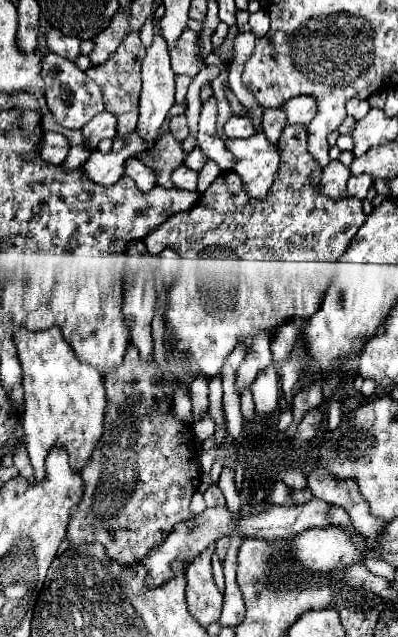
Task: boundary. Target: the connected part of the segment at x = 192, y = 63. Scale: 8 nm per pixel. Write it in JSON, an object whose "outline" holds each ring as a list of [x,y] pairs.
{"outline":[[[185,30],[177,42],[177,46],[169,52],[171,54],[171,66],[177,74],[189,74],[195,76],[203,64],[199,62],[199,54],[197,54],[197,46],[199,46],[199,32],[195,30]]]}

